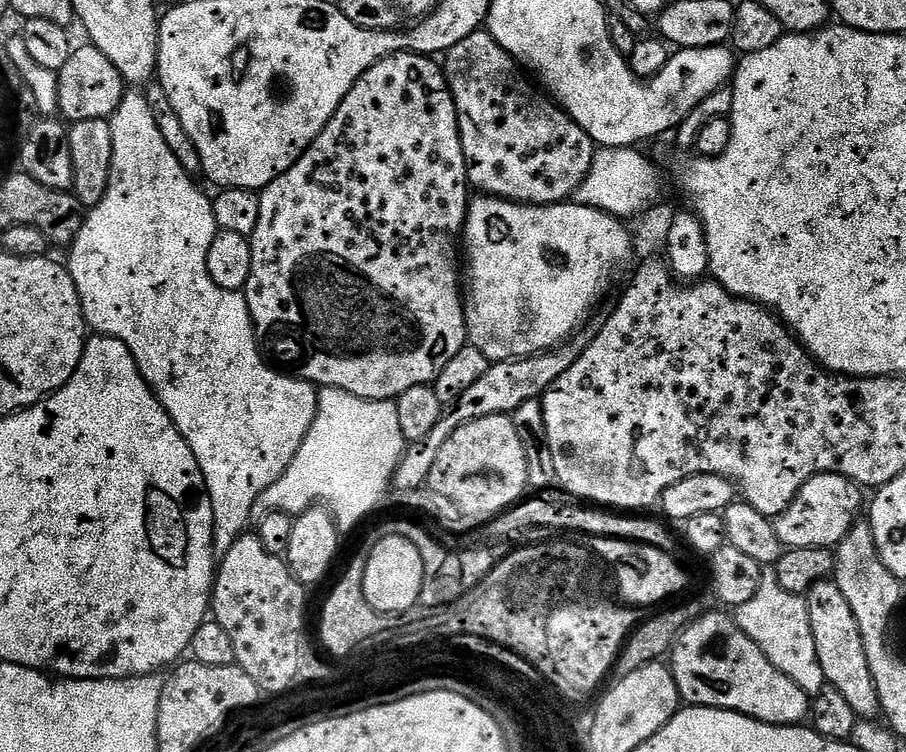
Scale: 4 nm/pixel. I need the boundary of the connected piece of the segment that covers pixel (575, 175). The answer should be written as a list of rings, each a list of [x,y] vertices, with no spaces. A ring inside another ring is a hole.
[[[487,30],[462,38],[462,42],[458,42],[458,46],[451,48],[443,57],[442,67],[456,103],[460,141],[464,161],[468,163],[469,185],[473,189],[482,188],[486,191],[483,193],[491,197],[522,204],[559,204],[567,201],[592,165],[594,145],[582,126],[574,123],[568,113],[543,91],[532,89],[533,81],[525,75],[521,65]]]

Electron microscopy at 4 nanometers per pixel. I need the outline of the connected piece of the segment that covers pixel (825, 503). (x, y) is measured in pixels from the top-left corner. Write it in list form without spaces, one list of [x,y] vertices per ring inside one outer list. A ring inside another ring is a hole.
[[[817,472],[815,476],[811,476],[801,486],[792,505],[775,517],[776,533],[785,549],[835,549],[858,523],[859,516],[856,515],[860,512],[860,492],[862,493],[861,485],[845,476],[839,476],[837,472]]]

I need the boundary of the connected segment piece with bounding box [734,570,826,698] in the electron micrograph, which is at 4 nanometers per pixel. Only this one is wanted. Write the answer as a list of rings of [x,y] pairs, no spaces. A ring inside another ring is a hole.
[[[775,571],[763,573],[758,594],[750,598],[750,602],[739,605],[735,609],[734,619],[741,632],[766,654],[768,661],[790,682],[798,685],[807,696],[814,697],[826,686],[822,666],[818,662],[818,646],[814,642],[814,630],[810,626],[810,610],[804,596],[795,596],[792,592],[782,590],[776,581]]]

